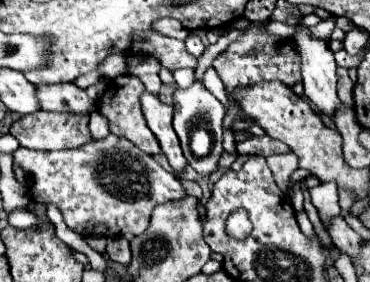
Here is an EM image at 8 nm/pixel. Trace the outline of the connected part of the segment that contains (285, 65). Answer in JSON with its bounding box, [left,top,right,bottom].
[214,22,300,130]

